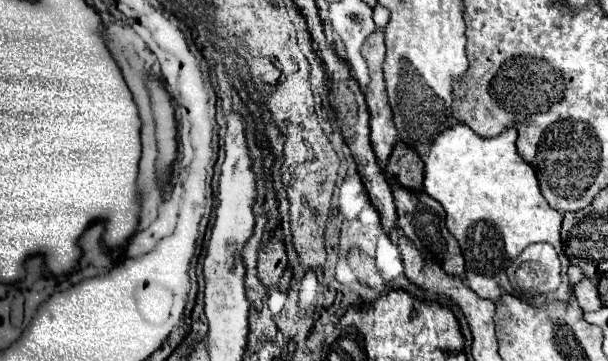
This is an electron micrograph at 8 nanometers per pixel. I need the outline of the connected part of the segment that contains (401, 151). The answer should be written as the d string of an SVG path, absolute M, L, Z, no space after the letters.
M398 140L386 164L386 174L410 190L420 190L424 180L424 162L412 148Z

